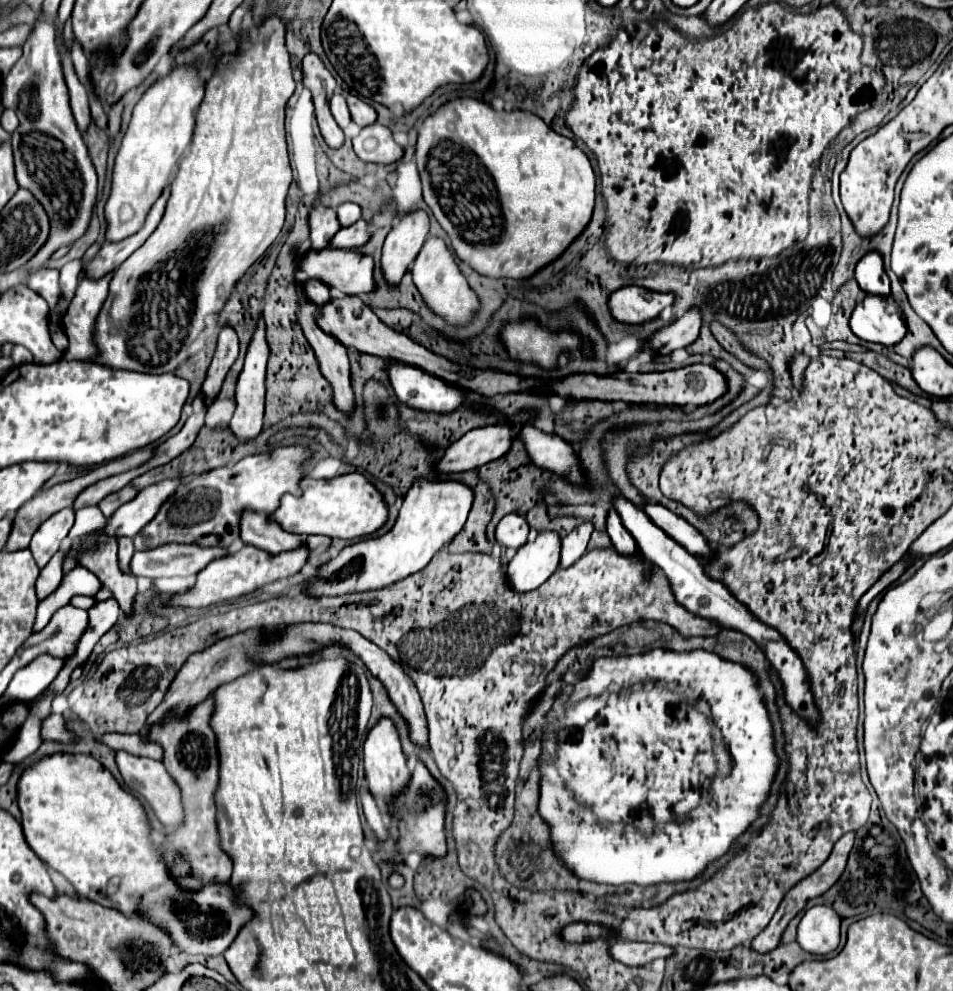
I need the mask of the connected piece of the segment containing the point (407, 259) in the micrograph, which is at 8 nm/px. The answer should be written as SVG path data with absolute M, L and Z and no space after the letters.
M422 209L398 213L396 225L392 225L384 249L382 249L382 269L386 281L398 285L406 269L416 259L420 247L428 235L428 215Z

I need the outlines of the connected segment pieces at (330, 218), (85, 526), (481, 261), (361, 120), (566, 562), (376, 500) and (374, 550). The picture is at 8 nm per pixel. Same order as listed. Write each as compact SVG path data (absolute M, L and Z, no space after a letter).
M312 209L312 213L310 213L310 243L312 243L312 249L322 251L322 249L330 247L330 239L338 231L340 231L340 223L336 219L334 209L326 209L326 213L318 213L316 209Z
M84 507L84 509L78 509L76 511L76 521L74 521L74 527L70 529L68 537L70 539L78 539L90 531L96 531L96 529L102 529L106 525L106 517L102 515L102 511L98 507Z
M456 97L446 101L434 115L426 117L418 129L418 143L416 143L416 165L422 179L424 189L424 201L432 209L434 217L442 225L442 229L448 233L452 247L456 255L462 261L468 261L470 267L482 275L488 277L512 277L512 279L524 279L530 277L540 267L554 261L588 225L592 209L594 209L594 171L590 165L590 159L586 153L568 137L558 135L554 129L550 129L540 117L528 111L496 111L488 103L472 97Z
M348 95L348 109L350 109L350 115L352 115L352 121L358 125L358 127L368 127L368 125L374 125L376 119L378 119L378 113L372 105L364 103L362 99L354 97L354 95Z
M580 523L572 533L568 533L562 539L562 549L560 549L560 567L562 569L570 567L576 559L580 559L586 553L586 545L588 545L592 531L594 531L592 523Z
M362 473L338 475L332 479L304 477L298 485L302 489L302 495L296 497L286 493L282 497L282 505L278 505L278 509L270 513L270 519L274 519L274 523L278 523L284 531L328 535L332 539L356 539L374 533L388 519L380 491Z
M416 481L404 497L404 505L398 513L394 527L380 535L362 539L344 547L338 557L328 559L318 567L318 575L304 579L300 591L310 597L330 597L342 593L360 593L370 589L388 587L404 577L424 569L436 551L448 545L456 533L464 527L468 511L472 507L474 493L464 483L456 481Z

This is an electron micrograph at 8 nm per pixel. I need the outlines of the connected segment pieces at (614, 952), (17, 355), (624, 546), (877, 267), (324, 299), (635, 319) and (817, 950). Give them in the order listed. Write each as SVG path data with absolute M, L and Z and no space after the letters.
M616 941L614 945L610 945L608 955L624 965L650 965L658 957L672 955L672 947L658 943L652 945L652 943L636 943L636 941Z
M16 345L16 347L12 349L12 361L14 361L14 365L20 365L20 363L30 363L30 361L32 361L32 355L30 355L30 351L28 351L26 347Z
M612 509L608 513L608 521L606 521L606 531L610 535L610 541L614 545L614 549L618 551L618 555L622 557L640 557L640 551L638 551L638 545L634 543L632 535L626 531L626 527L622 525L618 513Z
M868 253L864 255L858 265L856 265L856 281L860 285L860 289L868 295L882 295L888 297L890 295L890 279L884 271L882 265L882 255L878 253Z
M306 279L304 291L306 291L306 297L318 305L326 305L332 299L330 287L326 287L326 283L322 283L318 279Z
M628 285L610 295L610 311L622 323L648 323L656 319L662 309L674 303L674 293L654 293L638 285Z
M816 905L804 913L798 925L798 945L812 955L828 955L840 943L840 917L832 907Z

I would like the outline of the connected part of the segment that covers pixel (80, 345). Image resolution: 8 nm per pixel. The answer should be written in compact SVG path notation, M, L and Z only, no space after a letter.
M104 275L102 279L84 279L78 285L70 307L62 317L62 327L70 341L66 353L62 355L64 359L86 361L98 355L98 345L94 343L94 323L102 303L106 301L110 279L112 275Z

